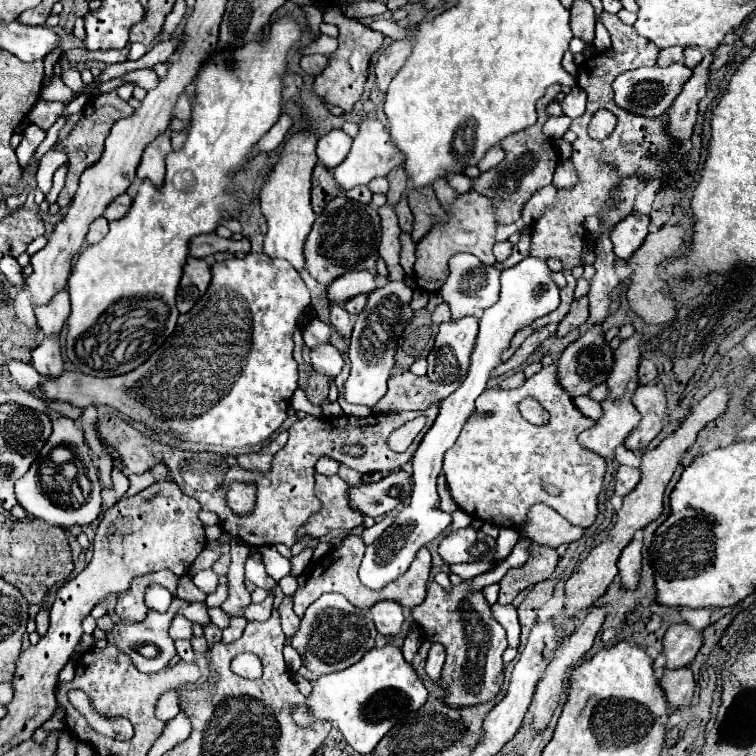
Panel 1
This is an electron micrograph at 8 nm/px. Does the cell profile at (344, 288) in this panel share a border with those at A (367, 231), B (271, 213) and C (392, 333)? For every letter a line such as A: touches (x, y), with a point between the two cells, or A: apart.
A: touches (350, 271)
B: apart
C: touches (374, 289)

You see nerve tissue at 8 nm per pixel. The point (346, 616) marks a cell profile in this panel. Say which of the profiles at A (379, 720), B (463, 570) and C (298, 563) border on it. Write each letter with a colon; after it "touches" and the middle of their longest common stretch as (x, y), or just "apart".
A: touches (349, 666)
B: apart
C: apart

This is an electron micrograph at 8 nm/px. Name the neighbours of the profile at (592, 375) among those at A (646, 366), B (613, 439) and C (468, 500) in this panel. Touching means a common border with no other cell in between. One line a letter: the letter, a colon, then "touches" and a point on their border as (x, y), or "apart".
A: apart
B: touches (612, 367)
C: touches (559, 379)

